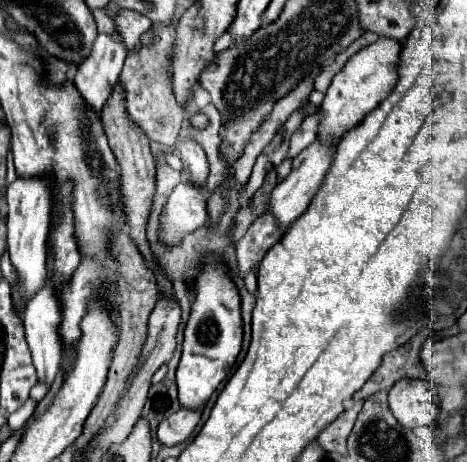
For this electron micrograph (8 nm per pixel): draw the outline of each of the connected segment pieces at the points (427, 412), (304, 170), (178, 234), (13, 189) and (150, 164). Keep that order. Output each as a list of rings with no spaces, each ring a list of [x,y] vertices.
[[[403,378],[389,390],[389,408],[405,428],[431,426],[437,420],[437,406],[429,382]]]
[[[323,140],[311,142],[305,150],[301,150],[301,152],[297,154],[297,158],[293,158],[293,170],[291,170],[291,174],[287,176],[287,180],[283,180],[283,182],[271,192],[269,212],[275,214],[275,218],[277,218],[277,222],[279,222],[279,226],[281,226],[283,230],[287,230],[289,224],[307,210],[307,206],[309,206],[309,202],[313,200],[313,196],[319,192],[319,188],[321,188],[321,184],[323,184],[323,180],[325,180],[325,176],[327,176],[327,172],[329,172],[329,168],[331,168],[331,164],[333,164],[335,148],[337,148],[335,144],[323,142]]]
[[[181,182],[169,196],[159,216],[159,240],[165,248],[177,246],[187,234],[207,222],[205,194],[187,182]]]
[[[17,178],[13,184],[7,188],[7,204],[9,204],[9,258],[13,268],[17,270],[17,282],[11,286],[11,298],[13,298],[13,308],[17,314],[19,302],[27,302],[31,294],[39,292],[43,288],[43,280],[47,278],[45,270],[45,250],[47,250],[47,232],[51,226],[51,192],[49,184],[45,180],[21,180]]]
[[[115,84],[115,92],[111,92],[111,100],[103,106],[101,120],[103,120],[103,128],[107,134],[109,146],[117,158],[117,164],[119,164],[123,212],[127,216],[127,224],[131,226],[131,236],[137,242],[147,264],[153,268],[153,256],[147,246],[145,226],[147,226],[147,216],[149,216],[153,192],[155,192],[155,158],[151,154],[147,136],[143,136],[143,130],[139,126],[131,124],[131,118],[127,116],[127,108],[123,108],[123,92],[119,92],[119,84]]]

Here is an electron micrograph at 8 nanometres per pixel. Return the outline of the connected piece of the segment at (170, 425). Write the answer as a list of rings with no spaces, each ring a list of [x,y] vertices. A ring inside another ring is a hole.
[[[181,408],[179,412],[175,412],[173,416],[169,416],[167,420],[163,420],[157,426],[157,438],[159,438],[159,442],[163,446],[175,446],[175,444],[185,442],[193,434],[199,418],[201,418],[199,412],[195,412],[195,410],[183,410]]]

